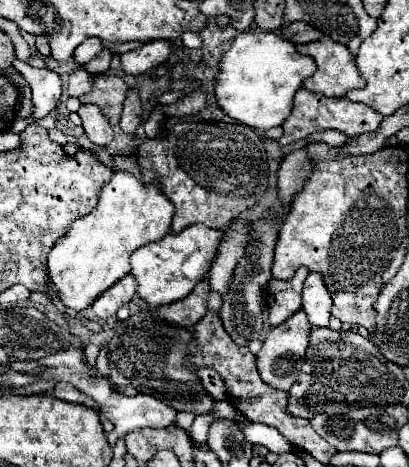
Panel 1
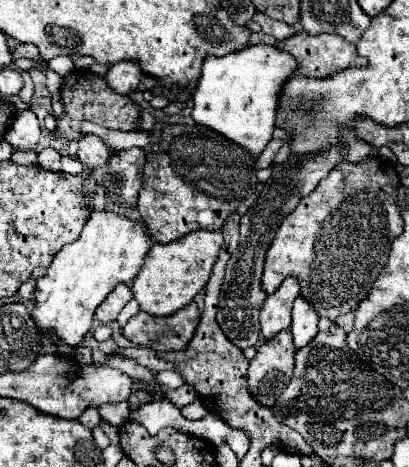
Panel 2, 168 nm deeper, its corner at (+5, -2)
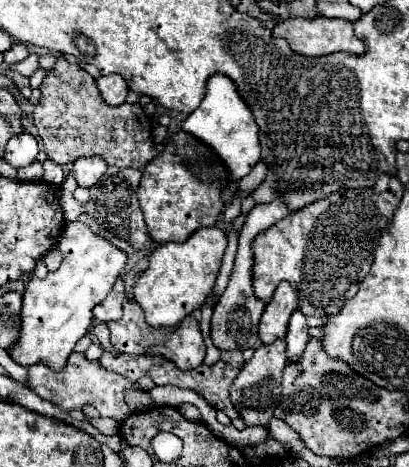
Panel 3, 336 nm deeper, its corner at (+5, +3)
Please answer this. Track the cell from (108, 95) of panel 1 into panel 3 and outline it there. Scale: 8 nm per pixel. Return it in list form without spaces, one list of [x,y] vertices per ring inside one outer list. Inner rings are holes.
[[[62,55],[44,77],[40,91],[42,99],[34,109],[34,125],[50,161],[68,165],[78,157],[98,155],[108,165],[142,171],[144,165],[158,155],[152,141],[152,123],[144,109],[138,103],[122,103],[114,109],[102,105],[96,81],[76,63],[68,63]]]

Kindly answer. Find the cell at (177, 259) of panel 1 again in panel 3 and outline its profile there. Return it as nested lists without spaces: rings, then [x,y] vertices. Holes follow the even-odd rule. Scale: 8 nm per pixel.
[[[202,227],[184,243],[164,243],[150,253],[148,269],[134,285],[134,299],[144,309],[146,321],[154,327],[176,325],[192,311],[200,309],[212,293],[222,255],[226,249],[226,233],[220,227]]]

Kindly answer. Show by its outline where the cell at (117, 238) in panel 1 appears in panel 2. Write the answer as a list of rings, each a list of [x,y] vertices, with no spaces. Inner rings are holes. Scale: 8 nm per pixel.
[[[94,210],[82,234],[78,236],[78,240],[62,246],[62,250],[54,254],[52,264],[46,268],[46,274],[38,280],[36,292],[34,292],[36,304],[34,304],[34,314],[32,314],[36,324],[42,330],[54,330],[66,344],[76,346],[84,338],[84,334],[90,330],[92,320],[94,320],[94,310],[114,290],[116,284],[130,282],[138,274],[138,270],[142,268],[142,258],[152,248],[152,244],[154,240],[150,238],[148,230],[138,220],[130,220],[128,216],[122,216],[110,210],[100,210],[100,212]]]

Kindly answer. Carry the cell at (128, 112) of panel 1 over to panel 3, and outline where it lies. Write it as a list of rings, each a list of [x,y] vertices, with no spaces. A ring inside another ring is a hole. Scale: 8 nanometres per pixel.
[[[108,167],[108,171],[102,175],[102,181],[98,181],[98,185],[94,185],[94,189],[90,189],[90,199],[88,203],[80,205],[74,201],[72,195],[68,195],[62,189],[62,197],[60,197],[60,207],[64,211],[64,221],[76,221],[82,213],[92,217],[98,225],[106,227],[110,233],[114,233],[116,237],[128,241],[134,249],[150,249],[152,247],[152,239],[148,235],[140,205],[138,205],[138,197],[136,197],[136,189],[140,183],[140,171],[136,169],[118,169],[118,167]]]

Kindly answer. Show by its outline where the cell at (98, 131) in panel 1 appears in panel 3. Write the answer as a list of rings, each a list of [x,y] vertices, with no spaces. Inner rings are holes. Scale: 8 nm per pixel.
[[[80,157],[72,165],[72,173],[74,173],[78,187],[90,189],[106,173],[106,163],[102,161],[102,157]]]

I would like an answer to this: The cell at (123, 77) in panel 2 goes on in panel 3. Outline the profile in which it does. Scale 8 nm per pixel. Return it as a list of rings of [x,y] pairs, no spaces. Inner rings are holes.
[[[120,75],[98,77],[96,85],[98,85],[98,91],[100,91],[100,95],[102,95],[106,105],[116,107],[116,105],[122,105],[126,101],[128,87],[126,87],[126,81]]]

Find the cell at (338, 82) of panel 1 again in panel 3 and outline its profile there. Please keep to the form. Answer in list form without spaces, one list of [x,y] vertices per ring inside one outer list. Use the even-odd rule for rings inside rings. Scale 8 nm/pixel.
[[[290,17],[284,19],[280,23],[276,23],[276,27],[272,29],[274,37],[282,37],[288,41],[288,45],[306,55],[306,57],[322,57],[322,55],[330,55],[330,53],[354,53],[354,55],[362,55],[364,53],[364,43],[354,35],[352,23],[344,21],[344,19],[326,19],[326,17],[316,17],[316,19],[302,19],[302,17]]]

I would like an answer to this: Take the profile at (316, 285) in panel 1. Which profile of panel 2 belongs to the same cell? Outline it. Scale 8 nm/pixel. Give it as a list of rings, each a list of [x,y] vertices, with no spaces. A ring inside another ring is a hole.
[[[298,296],[294,300],[290,330],[294,334],[296,348],[306,346],[318,334],[318,314],[314,312],[314,308],[310,306],[310,302],[304,296]]]

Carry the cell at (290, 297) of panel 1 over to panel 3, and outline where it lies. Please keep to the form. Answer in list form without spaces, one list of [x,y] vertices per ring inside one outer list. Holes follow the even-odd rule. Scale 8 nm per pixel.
[[[282,281],[276,291],[272,301],[266,305],[262,317],[260,317],[260,325],[258,325],[258,337],[264,345],[274,343],[276,339],[284,339],[286,337],[286,329],[288,329],[288,321],[290,315],[294,313],[294,309],[298,307],[298,299],[294,289],[290,287],[290,283]]]

